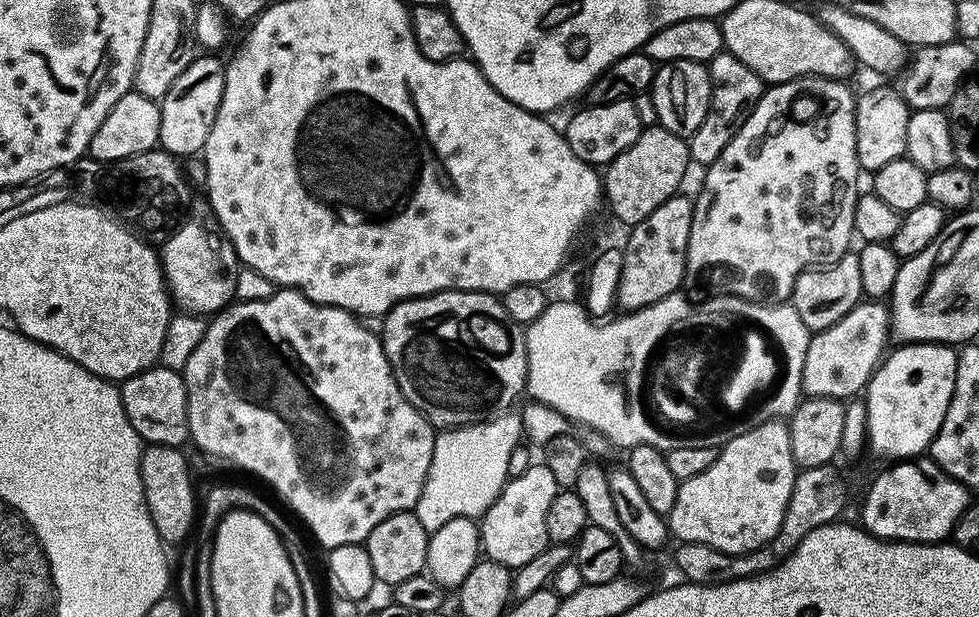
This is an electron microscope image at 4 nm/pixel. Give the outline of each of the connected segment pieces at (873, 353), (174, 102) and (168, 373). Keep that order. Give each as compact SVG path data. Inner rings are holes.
M855 304L834 326L809 335L806 362L802 362L803 395L808 398L825 396L841 402L847 401L847 396L859 397L885 355L887 344L887 310L880 304Z
M200 54L196 59L182 70L182 74L174 81L174 86L166 90L163 100L159 101L160 113L162 114L162 126L160 127L159 147L169 152L171 156L185 158L203 153L206 138L210 138L210 126L214 126L214 114L218 114L218 106L222 102L222 90L224 89L225 61L219 60L216 54Z
M153 366L123 381L119 385L119 390L126 418L130 418L130 426L138 430L145 445L161 444L180 448L184 443L189 443L186 386L180 372L163 366Z

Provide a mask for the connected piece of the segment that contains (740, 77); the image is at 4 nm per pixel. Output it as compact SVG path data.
M727 50L719 52L712 59L708 64L708 73L712 79L710 110L706 110L702 126L698 126L698 130L694 130L694 134L687 137L688 159L693 165L701 164L701 166L713 164L718 154L722 154L722 150L730 146L730 138L734 138L734 134L742 130L746 118L750 118L754 106L758 106L766 91L764 80L758 78L758 74L750 70L750 66L738 62L738 58L734 58L734 54L730 54Z

